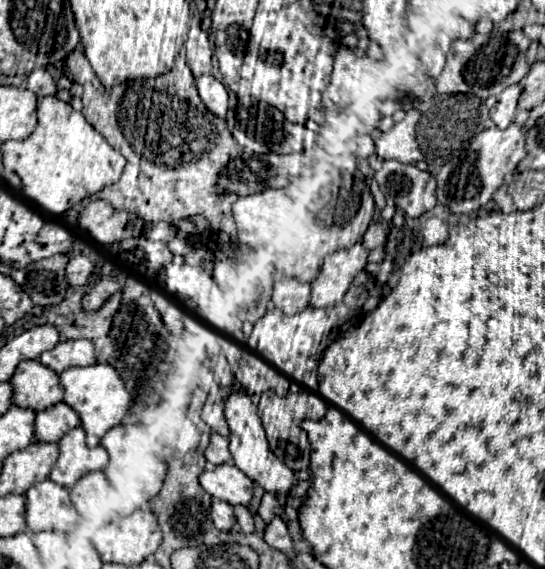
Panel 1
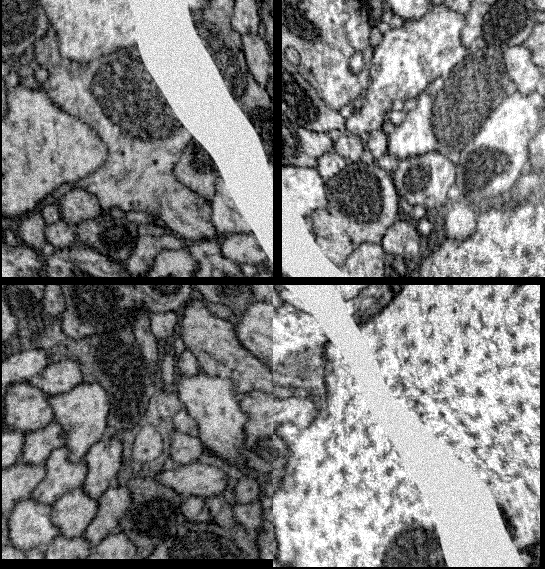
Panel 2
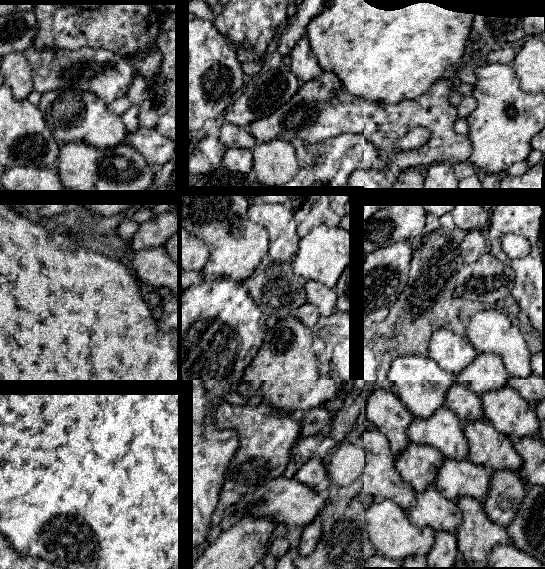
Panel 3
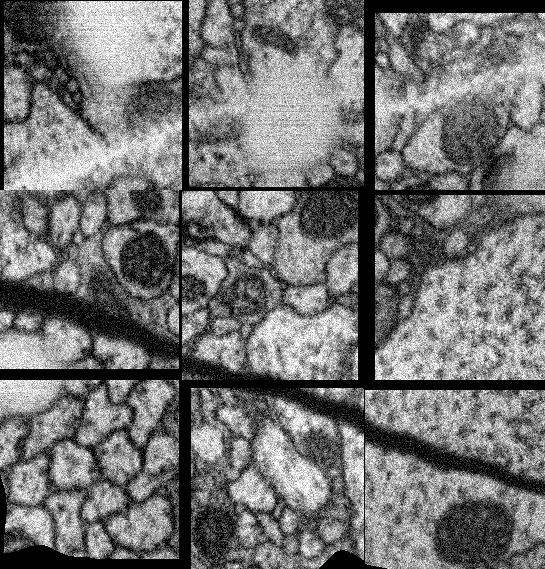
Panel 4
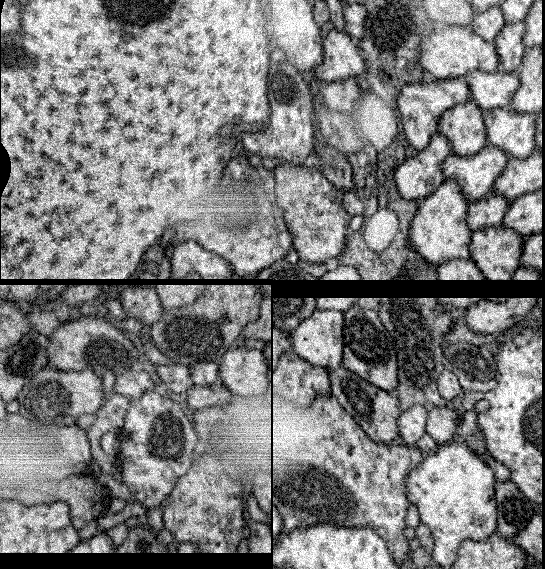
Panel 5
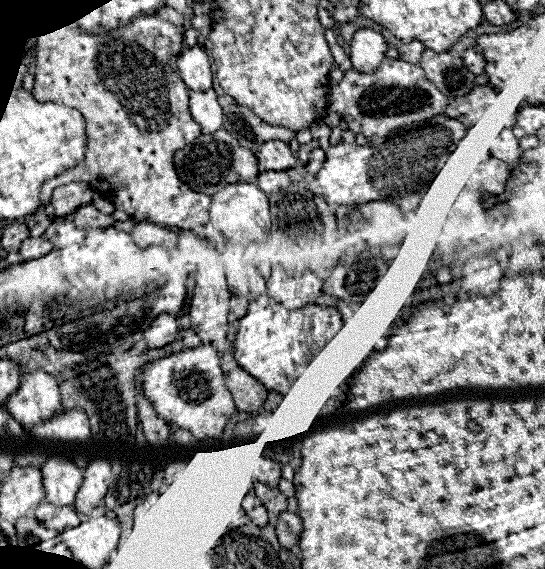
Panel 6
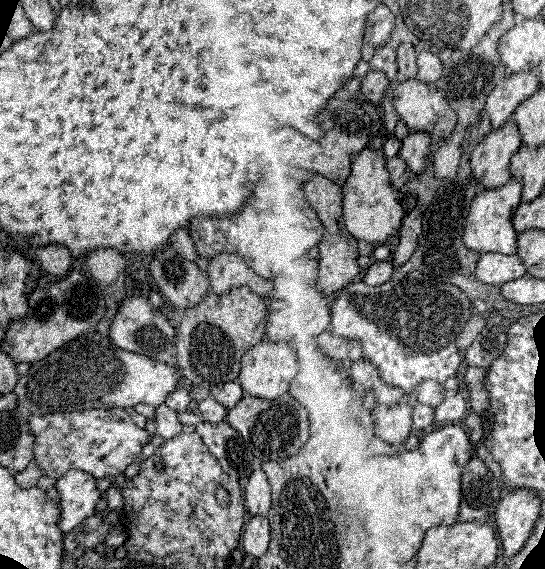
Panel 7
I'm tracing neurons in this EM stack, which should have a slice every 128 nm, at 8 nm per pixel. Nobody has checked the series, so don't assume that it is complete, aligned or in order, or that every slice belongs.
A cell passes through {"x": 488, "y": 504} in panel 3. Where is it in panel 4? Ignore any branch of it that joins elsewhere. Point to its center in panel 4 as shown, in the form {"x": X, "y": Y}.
{"x": 28, "y": 483}

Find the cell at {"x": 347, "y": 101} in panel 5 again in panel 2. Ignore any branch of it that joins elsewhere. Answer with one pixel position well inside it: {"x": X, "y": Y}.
{"x": 186, "y": 450}

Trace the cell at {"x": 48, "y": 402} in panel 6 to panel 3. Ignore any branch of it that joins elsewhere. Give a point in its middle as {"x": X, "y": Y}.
{"x": 452, "y": 354}

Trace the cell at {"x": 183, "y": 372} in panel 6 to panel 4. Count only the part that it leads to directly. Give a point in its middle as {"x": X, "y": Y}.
{"x": 304, "y": 486}

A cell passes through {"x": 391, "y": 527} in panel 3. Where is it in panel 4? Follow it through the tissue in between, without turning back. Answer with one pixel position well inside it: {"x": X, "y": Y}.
{"x": 143, "y": 528}

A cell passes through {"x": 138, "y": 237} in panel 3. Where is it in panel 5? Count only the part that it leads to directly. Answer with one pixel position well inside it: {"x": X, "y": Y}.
{"x": 141, "y": 302}

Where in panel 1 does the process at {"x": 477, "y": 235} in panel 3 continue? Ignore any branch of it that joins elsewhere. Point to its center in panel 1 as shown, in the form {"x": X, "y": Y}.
{"x": 79, "y": 268}

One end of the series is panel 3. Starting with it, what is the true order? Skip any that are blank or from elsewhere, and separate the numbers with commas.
3, 5, 4, 1, 2, 7, 6

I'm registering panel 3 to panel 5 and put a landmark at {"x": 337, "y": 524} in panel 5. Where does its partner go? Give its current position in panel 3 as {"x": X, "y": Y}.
{"x": 372, "y": 85}

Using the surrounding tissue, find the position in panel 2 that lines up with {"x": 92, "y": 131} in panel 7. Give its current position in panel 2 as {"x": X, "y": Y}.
{"x": 500, "y": 356}

